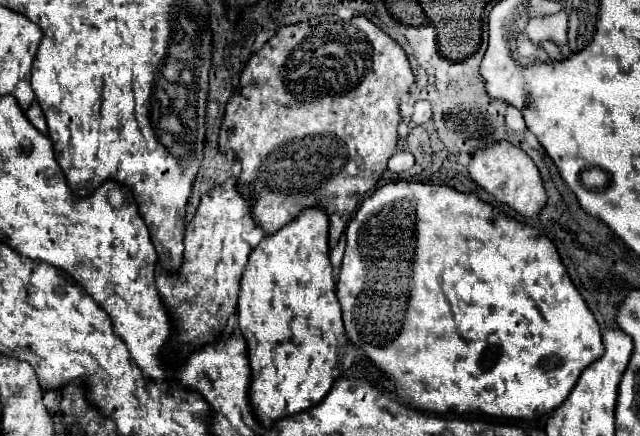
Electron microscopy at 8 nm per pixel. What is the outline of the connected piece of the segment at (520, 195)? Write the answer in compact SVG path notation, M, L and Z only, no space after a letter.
M500 142L500 144L490 144L486 148L478 148L472 154L468 172L470 172L470 178L478 186L482 186L488 194L492 194L498 202L514 208L516 212L524 216L538 214L546 204L546 192L544 192L542 178L540 178L536 164L530 160L530 156L524 150L520 150L518 146L510 142Z

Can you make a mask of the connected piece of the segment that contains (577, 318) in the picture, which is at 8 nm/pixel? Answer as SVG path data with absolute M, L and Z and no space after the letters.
M398 180L384 184L370 198L366 198L346 230L346 252L336 294L342 306L342 318L350 342L360 348L362 354L370 358L380 372L388 376L386 386L390 390L396 390L400 398L408 400L416 408L439 414L451 411L456 415L482 412L502 418L540 418L542 414L556 410L568 398L582 370L604 354L600 326L582 294L570 280L554 242L548 236L540 234L540 230L514 220L488 202L482 202L476 198L476 194L458 192L448 184Z

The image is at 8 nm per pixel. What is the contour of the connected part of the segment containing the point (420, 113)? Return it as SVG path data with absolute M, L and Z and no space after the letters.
M420 100L414 104L414 114L412 114L412 120L416 124L424 124L428 120L432 120L432 104L428 100Z

